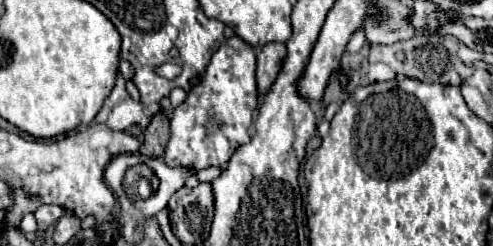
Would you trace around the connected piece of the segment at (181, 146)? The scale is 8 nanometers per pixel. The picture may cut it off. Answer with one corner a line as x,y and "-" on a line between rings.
233,36
213,54
205,78
187,94
185,102
173,110
171,140
165,148
163,162
167,166
183,166
191,170
225,166
237,146
251,140
249,128
255,108
255,50
239,36

